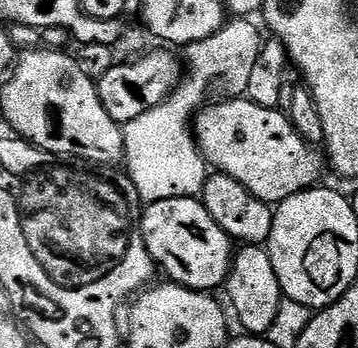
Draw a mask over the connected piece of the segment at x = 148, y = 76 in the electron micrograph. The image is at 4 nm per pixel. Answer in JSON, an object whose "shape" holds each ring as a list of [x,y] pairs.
{"shape":[[[145,51],[137,55],[129,64],[116,64],[104,77],[99,77],[98,91],[102,106],[110,114],[115,124],[121,126],[136,121],[143,112],[158,106],[180,85],[182,79],[182,60],[175,51]]]}

